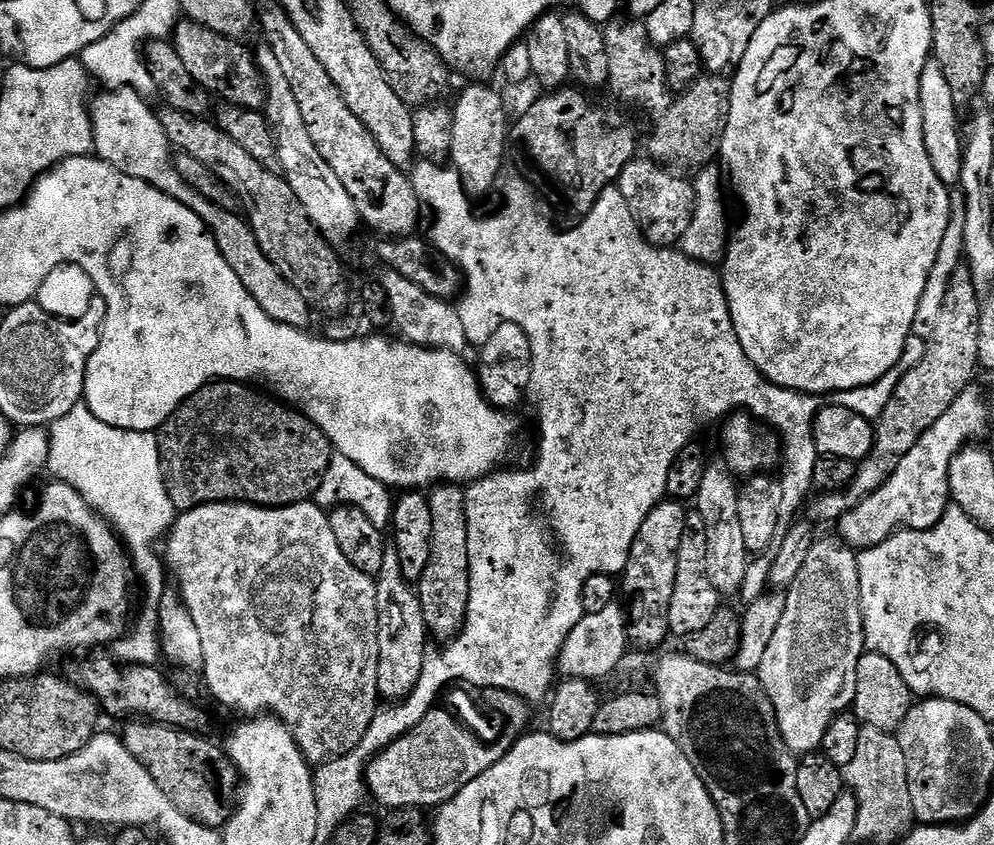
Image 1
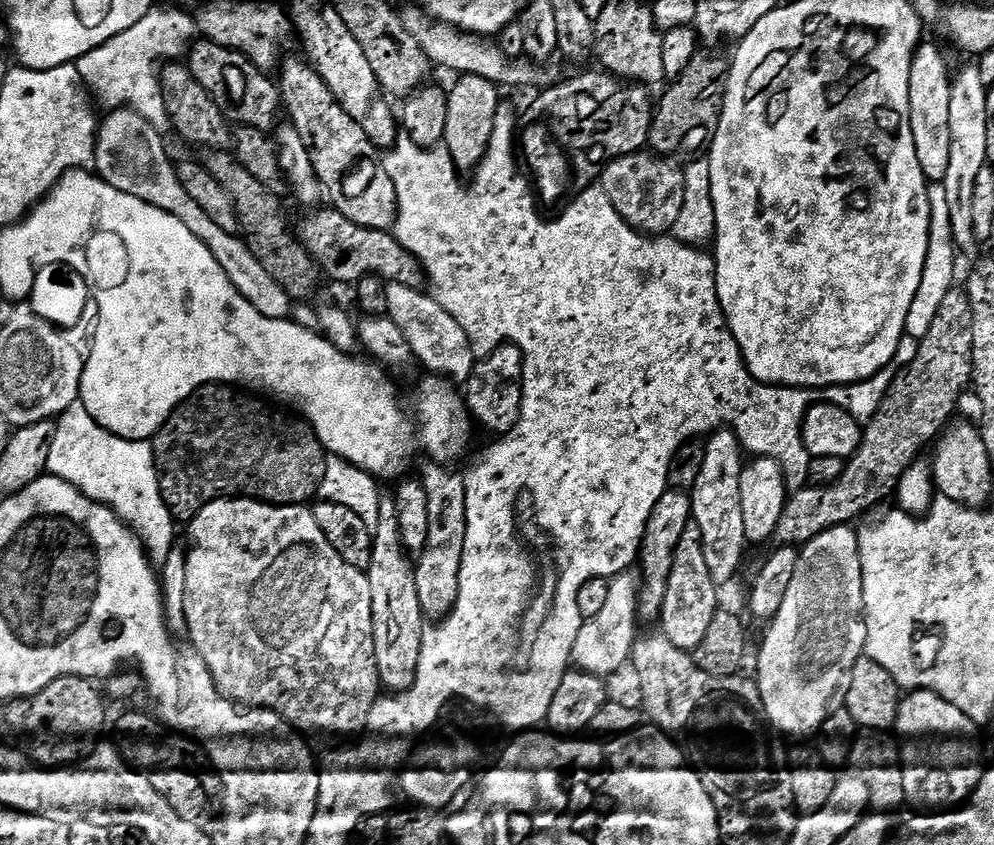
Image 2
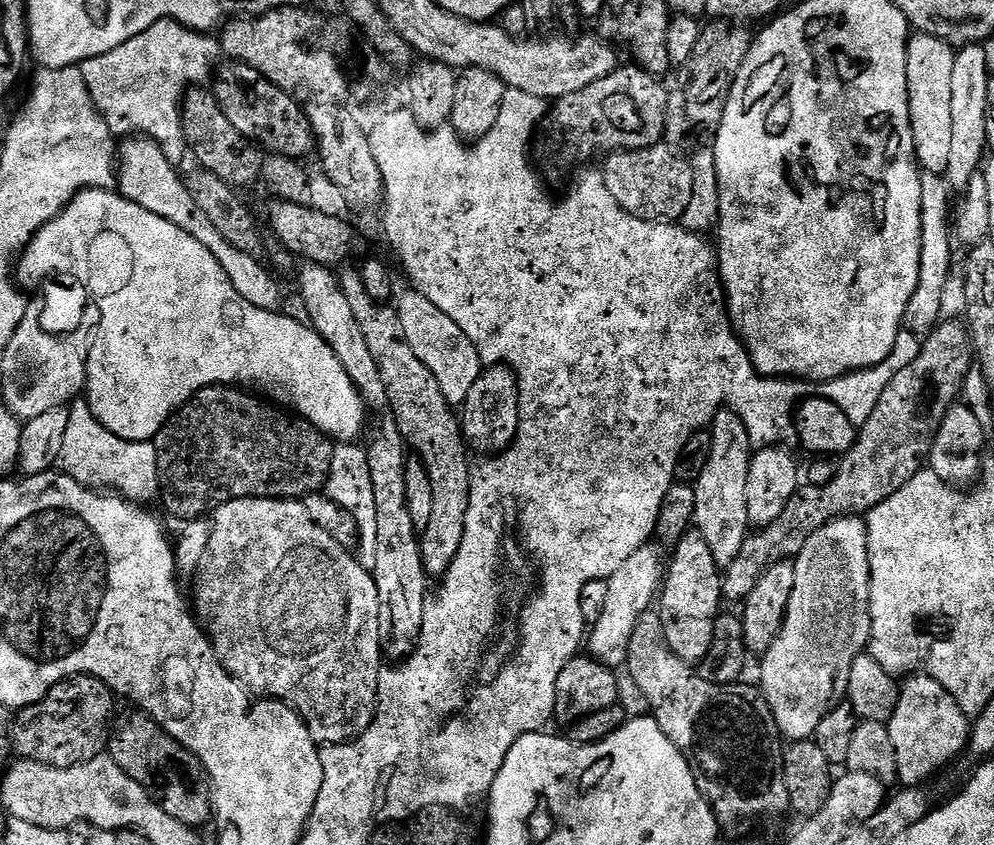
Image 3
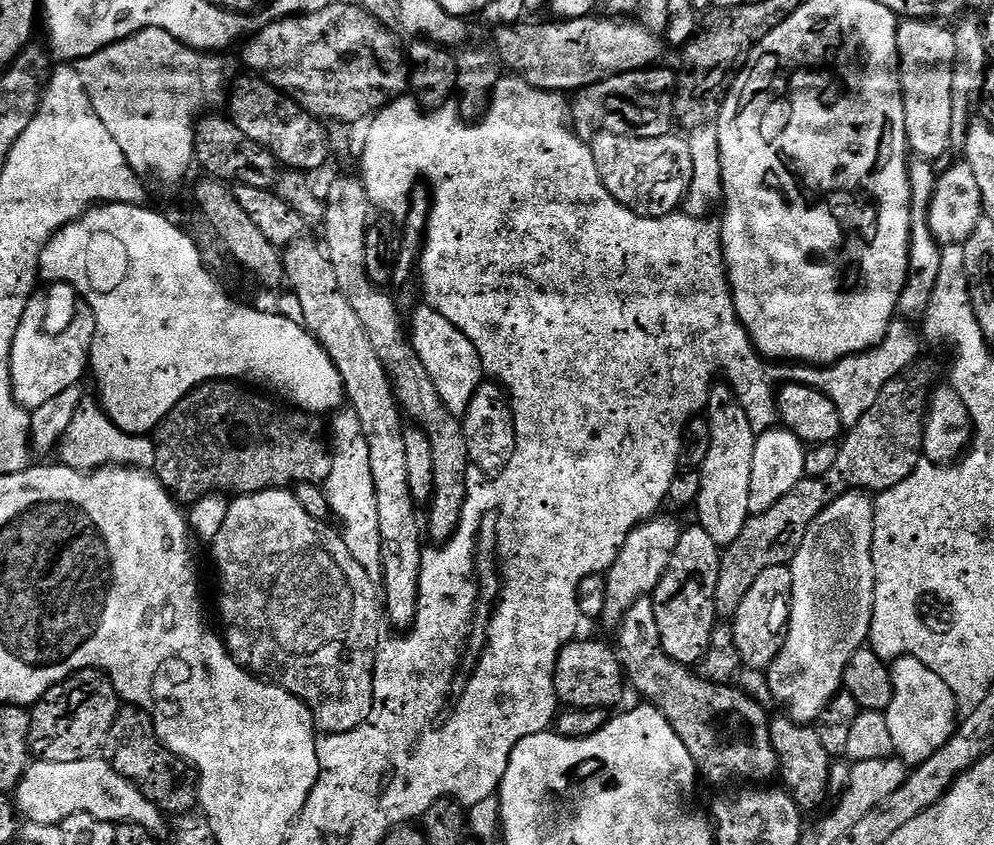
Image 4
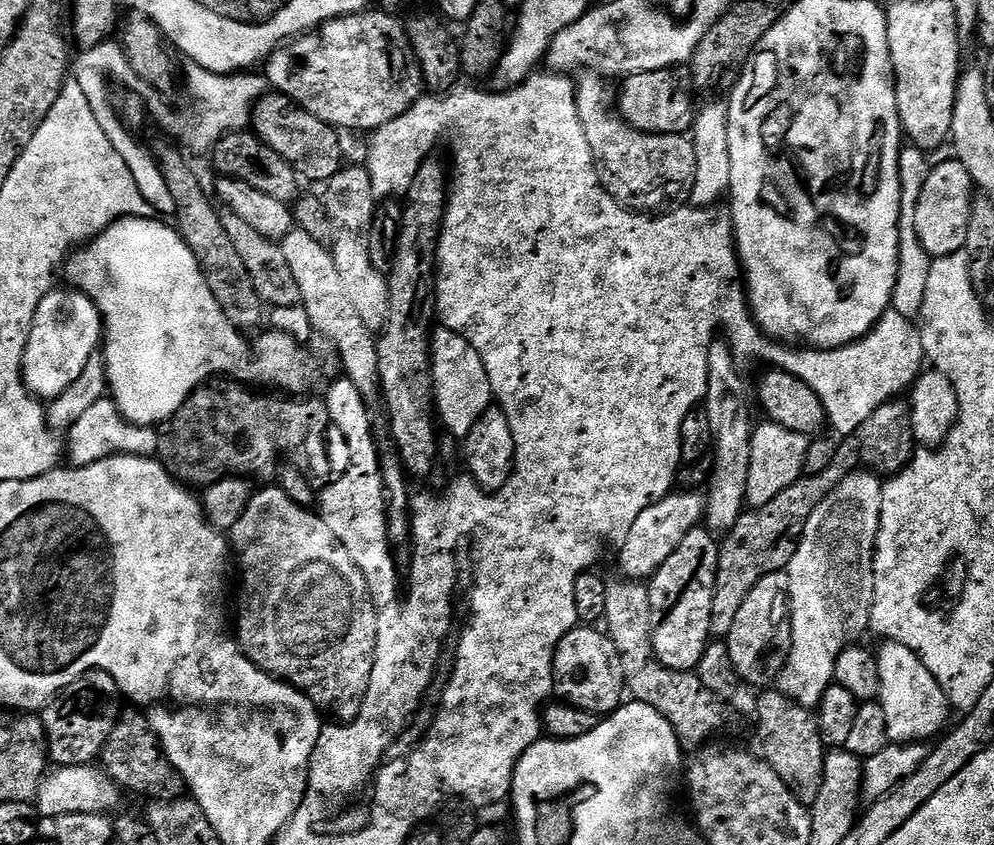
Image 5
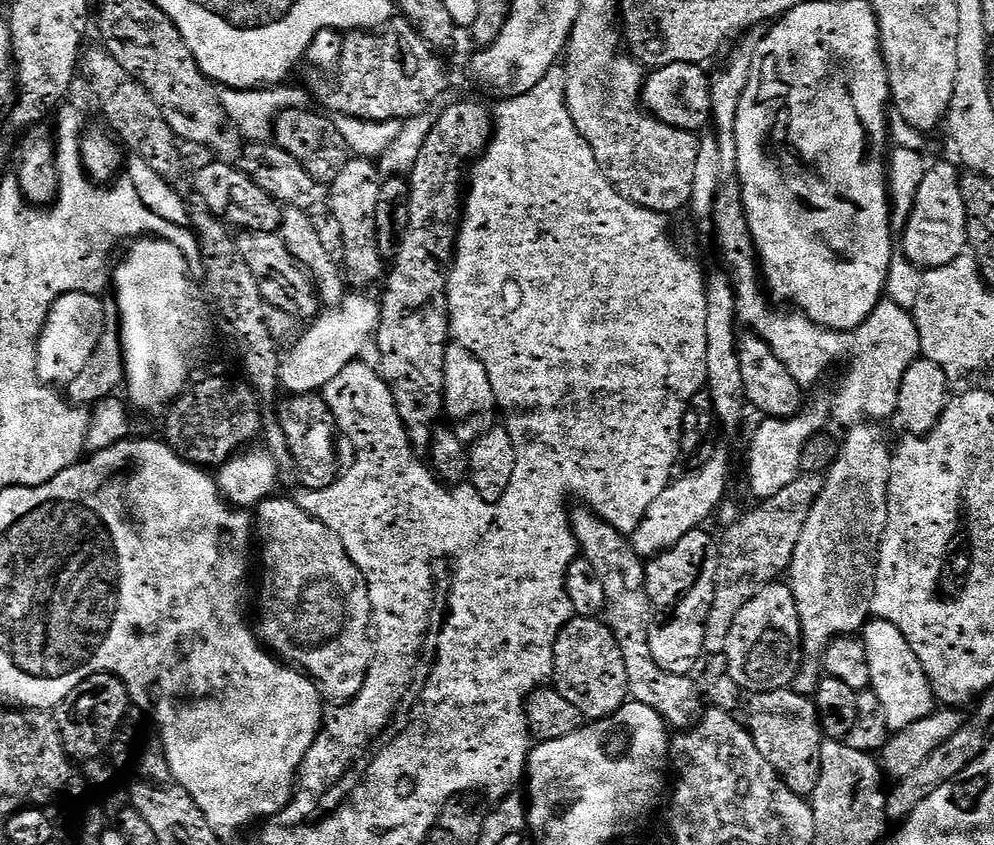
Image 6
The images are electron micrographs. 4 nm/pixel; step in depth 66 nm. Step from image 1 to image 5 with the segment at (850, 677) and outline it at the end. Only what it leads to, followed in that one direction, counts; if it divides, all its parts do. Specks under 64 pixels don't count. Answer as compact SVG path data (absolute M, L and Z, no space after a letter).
M857 470L837 486L810 514L796 553L786 569L788 598L792 601L792 645L786 666L780 671L778 690L803 708L815 709L822 694L836 678L836 663L845 648L855 645L869 631L874 606L874 554L882 514L881 477L871 470Z

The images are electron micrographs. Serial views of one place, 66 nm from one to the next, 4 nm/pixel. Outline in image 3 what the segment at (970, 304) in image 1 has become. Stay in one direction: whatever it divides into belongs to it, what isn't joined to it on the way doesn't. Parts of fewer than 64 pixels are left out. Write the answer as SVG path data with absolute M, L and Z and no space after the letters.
M948 318L937 323L923 337L918 358L914 358L910 366L902 366L902 370L898 370L898 374L890 378L886 390L882 390L882 398L878 398L878 406L874 406L870 418L866 418L866 422L859 425L854 446L850 446L850 450L839 457L836 477L822 485L805 483L797 488L795 494L786 502L786 510L782 510L782 514L778 514L774 522L770 522L764 528L749 531L744 537L738 556L723 569L723 595L736 602L743 601L744 597L750 594L750 590L754 590L758 578L767 568L780 560L799 556L802 546L806 546L814 530L818 530L836 516L867 513L868 509L890 498L890 494L902 490L902 486L906 486L906 482L910 482L910 478L914 478L914 474L918 474L925 467L938 426L948 407L957 401L959 396L956 395L959 392L961 395L965 387L964 379L973 368L974 349L967 327L956 318Z

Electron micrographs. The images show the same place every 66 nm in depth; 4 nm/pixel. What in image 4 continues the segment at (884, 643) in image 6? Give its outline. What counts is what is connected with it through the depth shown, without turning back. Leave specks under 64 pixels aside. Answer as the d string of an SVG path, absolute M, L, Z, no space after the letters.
M902 656L891 661L890 671L894 698L884 713L886 726L890 726L890 738L894 738L894 753L909 766L926 762L956 733L958 727L958 709L950 686L930 670L922 666L918 658Z

